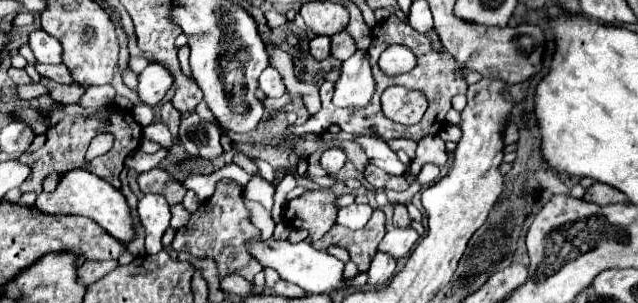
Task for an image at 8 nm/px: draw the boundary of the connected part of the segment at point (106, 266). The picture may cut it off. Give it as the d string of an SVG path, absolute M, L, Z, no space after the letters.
M84 261L82 267L78 267L78 281L84 287L90 287L106 273L110 273L114 267L118 267L118 261Z

